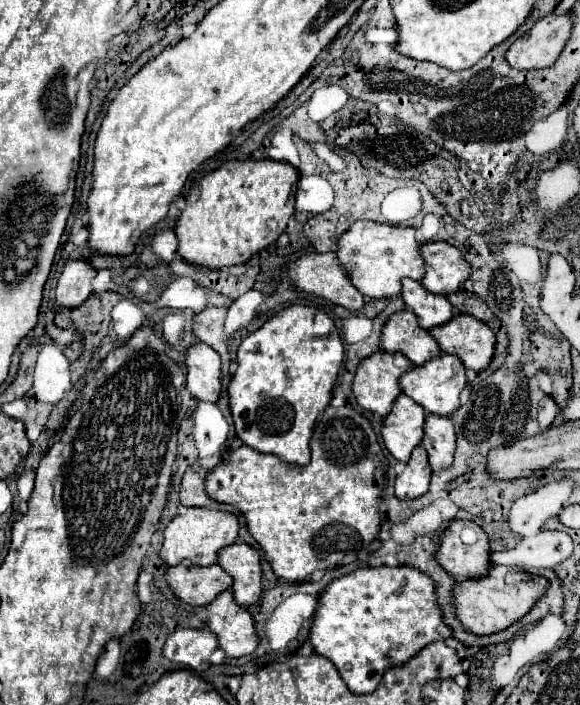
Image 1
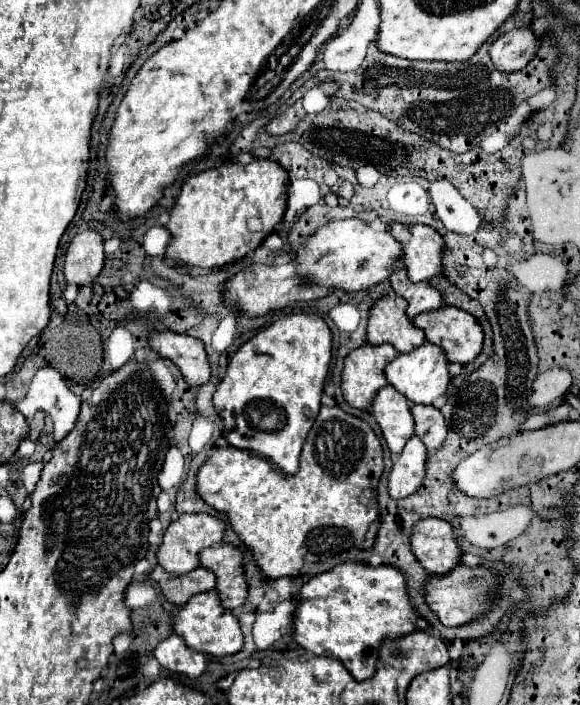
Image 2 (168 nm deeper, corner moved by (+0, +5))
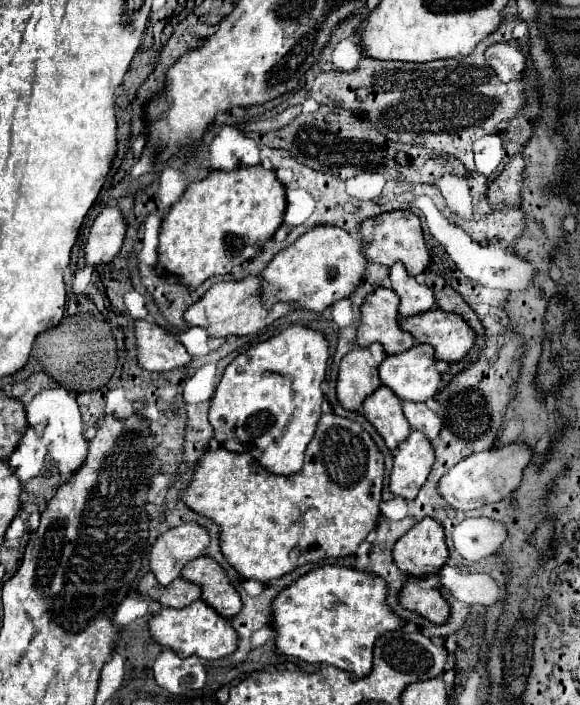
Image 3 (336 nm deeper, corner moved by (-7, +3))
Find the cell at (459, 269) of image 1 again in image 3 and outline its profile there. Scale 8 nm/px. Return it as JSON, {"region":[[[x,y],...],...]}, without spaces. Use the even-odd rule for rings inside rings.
{"region":[[[390,211],[390,213],[382,213],[378,217],[366,219],[362,223],[362,239],[366,241],[364,253],[370,261],[380,263],[380,265],[394,265],[394,263],[404,263],[406,271],[412,277],[418,277],[422,273],[426,273],[428,265],[432,263],[430,251],[426,247],[426,239],[422,235],[422,227],[420,227],[420,219],[418,215],[414,215],[412,211]]]}

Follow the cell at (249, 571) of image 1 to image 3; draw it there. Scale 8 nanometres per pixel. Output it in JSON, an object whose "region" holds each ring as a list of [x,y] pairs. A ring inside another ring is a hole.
{"region":[[[202,555],[190,561],[182,571],[182,579],[198,583],[202,587],[202,599],[216,609],[218,615],[230,619],[242,609],[240,593],[230,583],[226,571],[212,557]]]}

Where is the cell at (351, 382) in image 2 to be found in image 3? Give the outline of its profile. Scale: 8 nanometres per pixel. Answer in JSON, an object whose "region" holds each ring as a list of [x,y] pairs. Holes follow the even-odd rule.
{"region":[[[380,343],[370,347],[356,347],[344,355],[340,363],[336,395],[344,409],[362,411],[362,401],[374,393],[382,381],[378,377],[378,365],[386,359],[386,351]]]}

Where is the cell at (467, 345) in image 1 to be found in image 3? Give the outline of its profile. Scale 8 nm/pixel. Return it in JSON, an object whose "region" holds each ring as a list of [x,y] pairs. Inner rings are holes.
{"region":[[[430,309],[422,315],[402,317],[402,329],[414,335],[418,343],[428,343],[436,349],[436,359],[462,361],[476,343],[474,329],[456,313]]]}

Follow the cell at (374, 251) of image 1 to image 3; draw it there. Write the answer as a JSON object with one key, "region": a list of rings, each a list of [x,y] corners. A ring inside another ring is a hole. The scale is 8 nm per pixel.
{"region":[[[314,227],[298,237],[290,247],[276,253],[268,267],[262,271],[266,303],[294,301],[310,311],[324,311],[338,299],[350,297],[362,283],[368,267],[368,259],[362,253],[364,241],[360,235],[352,235],[340,227]]]}

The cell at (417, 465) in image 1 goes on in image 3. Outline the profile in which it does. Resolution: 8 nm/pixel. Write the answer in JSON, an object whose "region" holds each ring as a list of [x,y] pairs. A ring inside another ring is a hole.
{"region":[[[412,431],[410,437],[400,443],[394,455],[394,467],[390,473],[390,491],[402,499],[414,499],[424,485],[430,467],[434,463],[434,449],[424,433]]]}

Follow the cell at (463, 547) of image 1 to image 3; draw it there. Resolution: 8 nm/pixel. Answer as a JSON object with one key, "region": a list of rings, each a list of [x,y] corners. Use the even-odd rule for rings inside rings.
{"region":[[[422,519],[394,545],[394,561],[396,561],[398,569],[408,575],[416,575],[416,577],[436,575],[438,569],[442,565],[446,565],[448,557],[450,557],[450,553],[448,553],[448,545],[444,541],[444,529],[434,519]]]}

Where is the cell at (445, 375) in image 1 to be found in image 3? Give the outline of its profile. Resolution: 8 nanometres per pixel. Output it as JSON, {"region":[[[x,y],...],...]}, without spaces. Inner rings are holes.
{"region":[[[418,343],[418,345],[414,345],[412,349],[404,351],[404,353],[388,355],[380,363],[378,373],[380,373],[382,385],[390,387],[402,401],[426,401],[426,399],[436,395],[436,391],[440,387],[440,381],[442,381],[442,375],[436,369],[434,347],[432,345],[424,345],[424,343]]]}

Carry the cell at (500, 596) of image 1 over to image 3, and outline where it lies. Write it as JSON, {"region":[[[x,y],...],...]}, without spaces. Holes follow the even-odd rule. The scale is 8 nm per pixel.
{"region":[[[428,575],[420,579],[410,579],[400,597],[400,605],[404,609],[416,611],[422,617],[426,617],[432,623],[446,623],[446,617],[450,617],[450,603],[440,593],[440,581],[438,575]]]}

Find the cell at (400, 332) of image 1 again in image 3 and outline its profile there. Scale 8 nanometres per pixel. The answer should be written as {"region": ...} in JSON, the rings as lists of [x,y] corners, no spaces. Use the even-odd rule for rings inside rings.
{"region":[[[378,287],[372,295],[362,303],[362,319],[358,327],[358,345],[366,347],[374,341],[384,345],[388,355],[404,353],[414,347],[416,341],[410,333],[402,331],[398,325],[400,297],[386,287]]]}

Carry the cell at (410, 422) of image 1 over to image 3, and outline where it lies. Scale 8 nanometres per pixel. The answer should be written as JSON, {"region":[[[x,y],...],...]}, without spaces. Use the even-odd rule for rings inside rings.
{"region":[[[384,385],[378,387],[364,401],[364,417],[376,427],[376,431],[384,437],[386,447],[390,451],[398,449],[398,445],[410,435],[410,425],[402,413],[402,401],[396,397],[392,389]]]}

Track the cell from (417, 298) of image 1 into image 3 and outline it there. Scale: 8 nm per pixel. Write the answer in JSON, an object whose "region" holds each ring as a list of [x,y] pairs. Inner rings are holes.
{"region":[[[402,263],[390,267],[390,281],[392,281],[392,289],[400,297],[398,311],[402,317],[412,317],[436,307],[432,289],[424,283],[418,283],[414,277],[410,277]]]}

